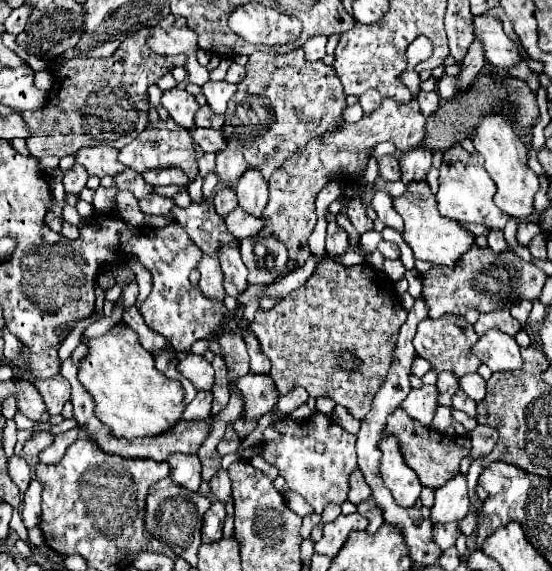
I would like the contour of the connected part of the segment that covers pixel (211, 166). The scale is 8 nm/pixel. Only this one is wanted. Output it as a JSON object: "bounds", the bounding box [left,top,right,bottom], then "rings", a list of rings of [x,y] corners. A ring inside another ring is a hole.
{"bounds":[198,153,215,177],"rings":[[[204,153],[203,156],[198,160],[198,169],[201,177],[205,177],[209,173],[215,170],[215,154]]]}

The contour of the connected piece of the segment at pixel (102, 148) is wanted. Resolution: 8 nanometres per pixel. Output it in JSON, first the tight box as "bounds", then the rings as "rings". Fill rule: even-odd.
{"bounds":[75,145,125,177],"rings":[[[95,145],[95,147],[81,147],[79,153],[75,153],[75,161],[87,169],[89,175],[105,177],[105,175],[117,175],[125,171],[125,167],[117,161],[119,151],[109,145]]]}

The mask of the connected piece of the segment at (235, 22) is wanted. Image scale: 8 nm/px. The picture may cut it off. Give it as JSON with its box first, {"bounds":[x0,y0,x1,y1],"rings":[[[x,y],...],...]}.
{"bounds":[227,2,301,45],"rings":[[[250,2],[231,11],[227,19],[231,31],[253,45],[285,45],[299,39],[301,23],[260,3]]]}

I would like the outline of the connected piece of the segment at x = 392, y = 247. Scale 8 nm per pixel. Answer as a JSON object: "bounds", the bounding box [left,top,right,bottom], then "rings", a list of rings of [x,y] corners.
{"bounds":[377,241,399,259],"rings":[[[381,241],[377,245],[377,251],[385,257],[385,259],[399,259],[399,247],[395,243],[387,243],[387,241]]]}

